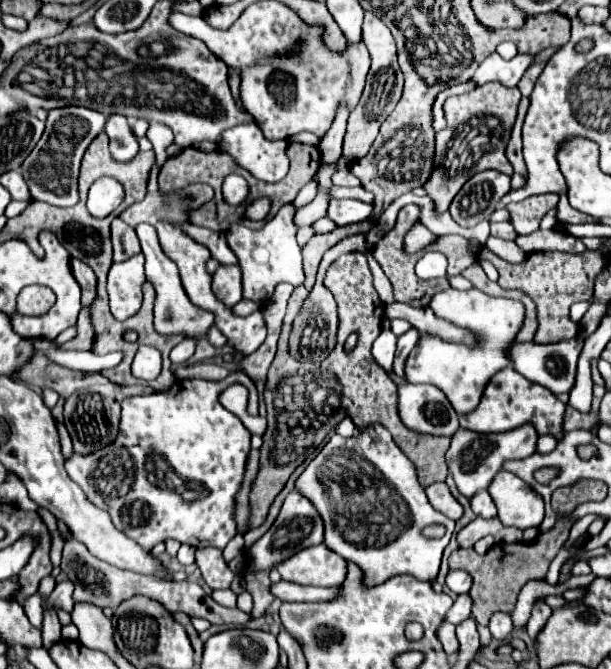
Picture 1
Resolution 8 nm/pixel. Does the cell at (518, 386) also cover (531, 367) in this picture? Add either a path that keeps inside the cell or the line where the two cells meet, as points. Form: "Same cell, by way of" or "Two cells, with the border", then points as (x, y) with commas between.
Two cells, with the border (512, 366), (529, 381), (546, 387), (558, 396)

